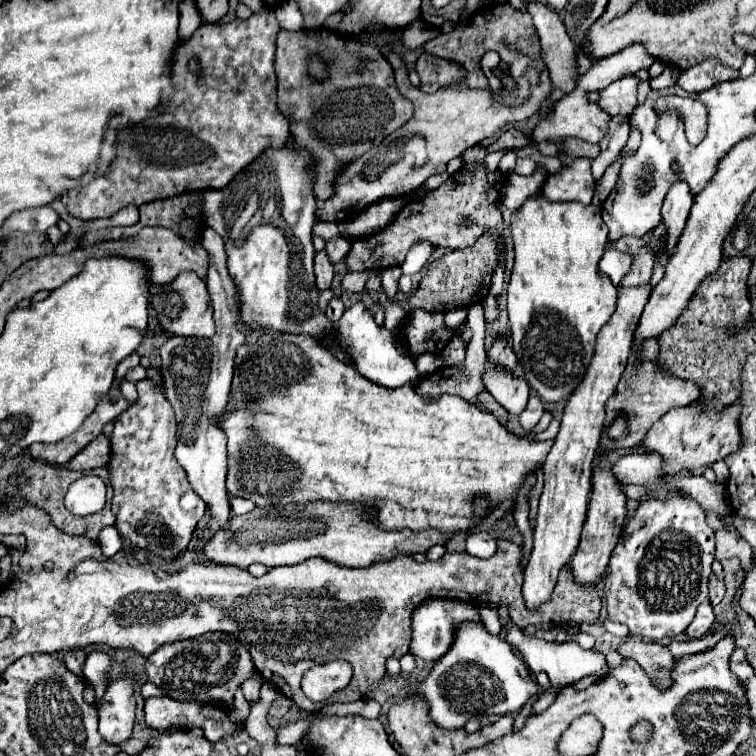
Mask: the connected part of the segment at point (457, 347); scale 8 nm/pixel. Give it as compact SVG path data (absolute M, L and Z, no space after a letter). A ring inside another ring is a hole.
M462 335L452 337L452 339L448 341L448 345L446 345L446 349L440 351L440 357L442 357L444 365L452 365L452 367L454 367L454 365L456 365L456 367L464 365L464 359L466 359L466 347L468 347L468 343L464 341Z

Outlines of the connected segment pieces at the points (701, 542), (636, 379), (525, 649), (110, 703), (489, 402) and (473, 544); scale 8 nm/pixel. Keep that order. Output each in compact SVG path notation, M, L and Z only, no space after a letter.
M654 451L644 453L632 453L624 455L614 463L614 473L618 473L618 479L624 485L642 485L650 489L664 489L666 497L642 497L640 507L636 509L636 515L628 521L624 527L620 545L614 549L608 565L608 575L604 581L604 597L606 597L606 609L608 615L628 625L630 635L642 635L652 641L664 639L664 637L676 637L686 631L690 621L696 615L696 609L702 601L708 599L708 579L712 575L712 563L714 563L714 531L706 523L706 511L698 501L694 501L690 495L682 493L676 487L668 487L666 479L668 475L664 469L664 457Z
M646 341L646 349L642 349L642 361L638 361L638 369L634 369L634 377L626 377L626 371L624 371L624 377L618 383L616 393L610 397L606 425L610 425L610 421L614 419L614 413L618 413L618 409L626 409L626 413L630 413L630 437L626 437L626 441L622 441L622 445L618 445L618 449L642 445L650 427L656 421L660 421L664 413L668 413L674 407L690 405L690 403L698 401L702 395L702 387L698 383L680 379L680 377L672 375L670 371L666 373L666 369L662 369L658 365L658 353L660 353L660 343Z
M512 621L506 623L506 629L508 629L506 643L516 645L516 649L524 655L528 667L534 673L540 673L540 671L548 673L552 687L566 687L566 685L572 685L572 683L576 683L578 679L582 679L586 675L604 675L606 673L606 659L604 659L604 655L598 653L598 651L592 651L592 649L590 651L588 649L582 649L576 641L548 643L548 641L542 641L542 639L526 637L522 633L522 629L516 627Z
M126 671L108 685L100 705L98 705L98 717L100 717L100 735L104 741L118 745L124 743L132 737L132 727L134 727L134 693L132 693L132 683L134 675L128 675Z
M482 391L482 393L478 393L478 399L476 399L476 407L478 409L484 409L484 411L490 411L490 413L494 413L498 419L508 419L508 411L506 409L502 409L496 401L494 401L494 397L488 393L488 391Z
M478 531L478 533L470 533L466 539L466 551L470 555L488 559L496 553L496 539L490 537L486 531Z

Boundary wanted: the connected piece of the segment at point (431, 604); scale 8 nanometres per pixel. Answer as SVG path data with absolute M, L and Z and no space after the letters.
M428 599L428 601L424 601L412 613L410 645L408 645L410 653L414 657L420 657L422 661L436 661L450 647L450 641L452 641L452 635L454 635L452 625L456 621L466 621L466 619L480 621L478 607L472 607L472 605L468 605L464 601L458 601L458 599Z

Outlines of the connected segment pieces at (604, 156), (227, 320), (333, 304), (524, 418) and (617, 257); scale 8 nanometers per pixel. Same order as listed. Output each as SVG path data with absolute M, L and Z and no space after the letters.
M616 115L616 117L610 117L610 127L608 127L608 133L606 137L600 141L600 157L592 161L592 175L594 179L598 181L604 173L604 169L614 161L614 157L618 157L620 149L626 145L628 141L628 133L630 133L630 121Z
M204 227L200 243L210 257L206 283L212 299L212 309L214 309L216 333L210 339L170 337L160 347L160 355L162 355L160 373L162 373L162 389L174 407L176 423L178 423L176 459L186 469L192 489L206 501L218 525L226 529L230 519L230 503L228 503L228 491L226 491L226 435L218 427L218 421L228 405L236 349L246 343L246 337L236 327L238 303L236 303L234 283L230 281L230 275L226 269L228 257L226 257L224 241L212 227Z
M334 298L327 305L325 313L328 319L330 319L332 323L335 323L336 321L340 319L344 311L345 311L345 308L344 308L344 304L341 301L341 299Z
M530 395L526 409L520 413L520 425L524 431L532 431L544 413L544 405L538 395Z
M608 249L608 251L604 251L604 257L600 259L600 269L602 269L606 275L610 275L612 283L614 283L616 287L620 287L622 279L624 279L624 277L628 275L628 271L632 269L632 263L634 263L634 255Z

